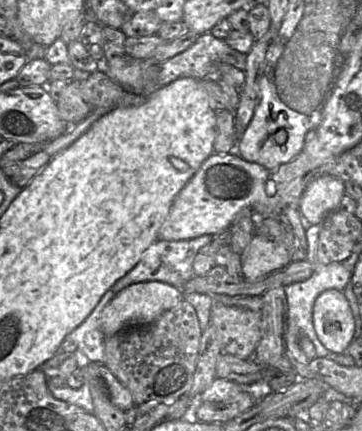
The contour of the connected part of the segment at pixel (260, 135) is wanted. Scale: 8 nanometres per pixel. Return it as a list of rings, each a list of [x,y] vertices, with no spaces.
[[[258,83],[260,89],[260,99],[257,103],[253,117],[242,136],[238,139],[235,147],[236,152],[246,161],[257,163],[268,170],[275,170],[279,166],[293,160],[291,156],[287,160],[273,159],[280,155],[280,151],[285,147],[275,140],[274,130],[280,129],[269,115],[267,106],[269,105],[270,91],[268,84]]]

